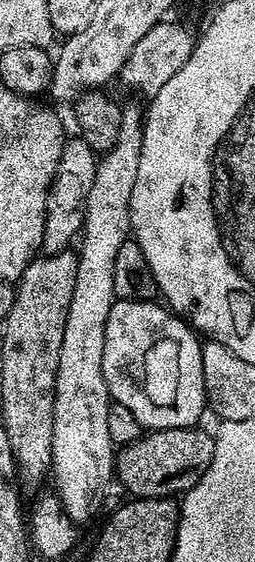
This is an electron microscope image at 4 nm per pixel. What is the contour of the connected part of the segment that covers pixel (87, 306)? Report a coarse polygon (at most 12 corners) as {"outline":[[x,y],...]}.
{"outline":[[144,110],[88,192],[52,416],[52,490],[90,522],[115,477],[104,324]]}

